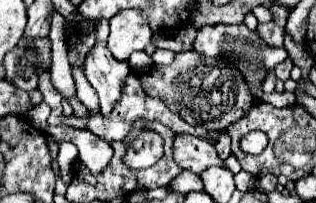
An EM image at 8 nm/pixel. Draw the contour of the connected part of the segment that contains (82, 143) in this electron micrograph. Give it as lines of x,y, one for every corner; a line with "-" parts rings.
48,127
46,133
52,139
68,139
78,147
78,159
90,169
90,173
100,173
112,159
112,147
104,139
92,135
90,131
80,131
74,127

